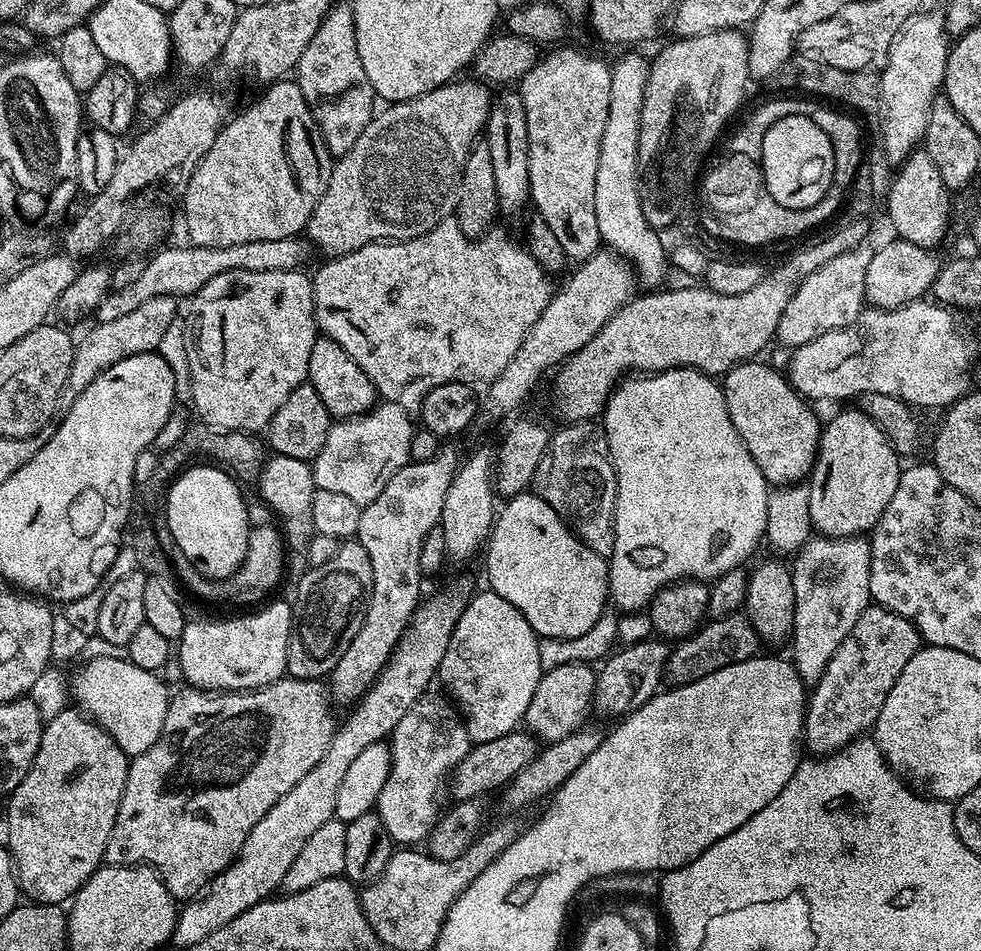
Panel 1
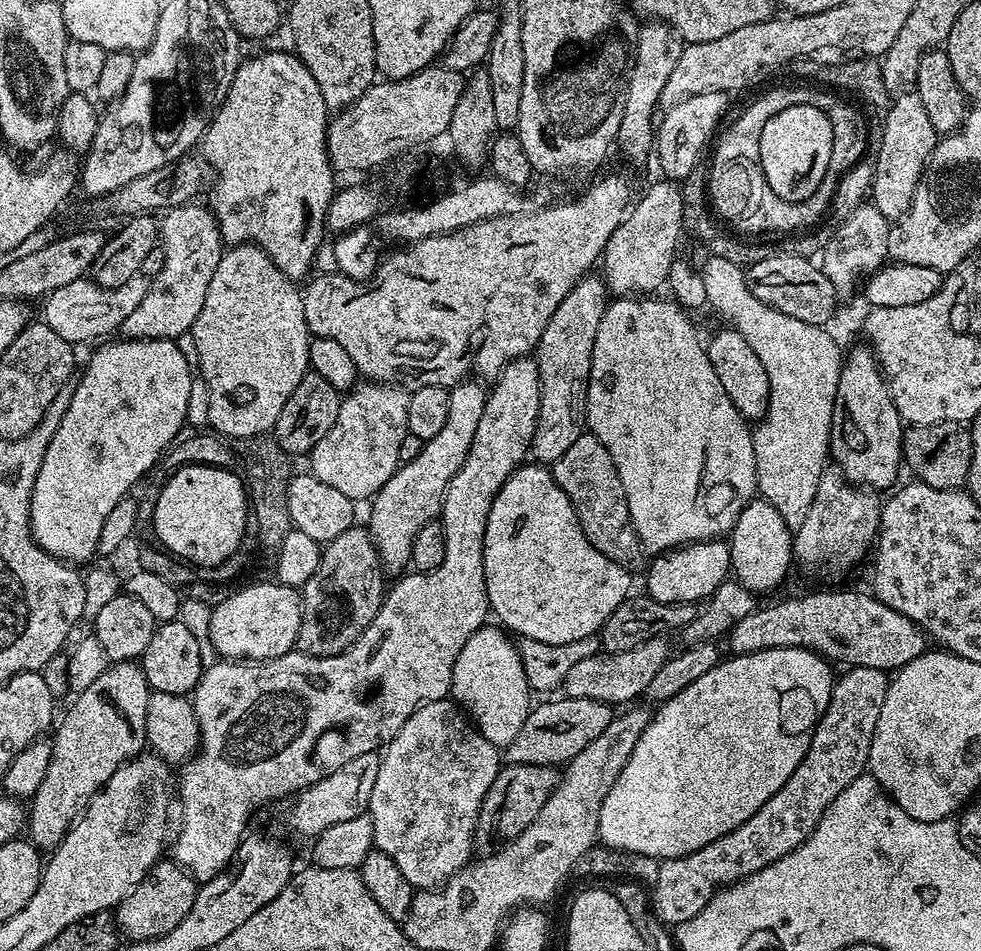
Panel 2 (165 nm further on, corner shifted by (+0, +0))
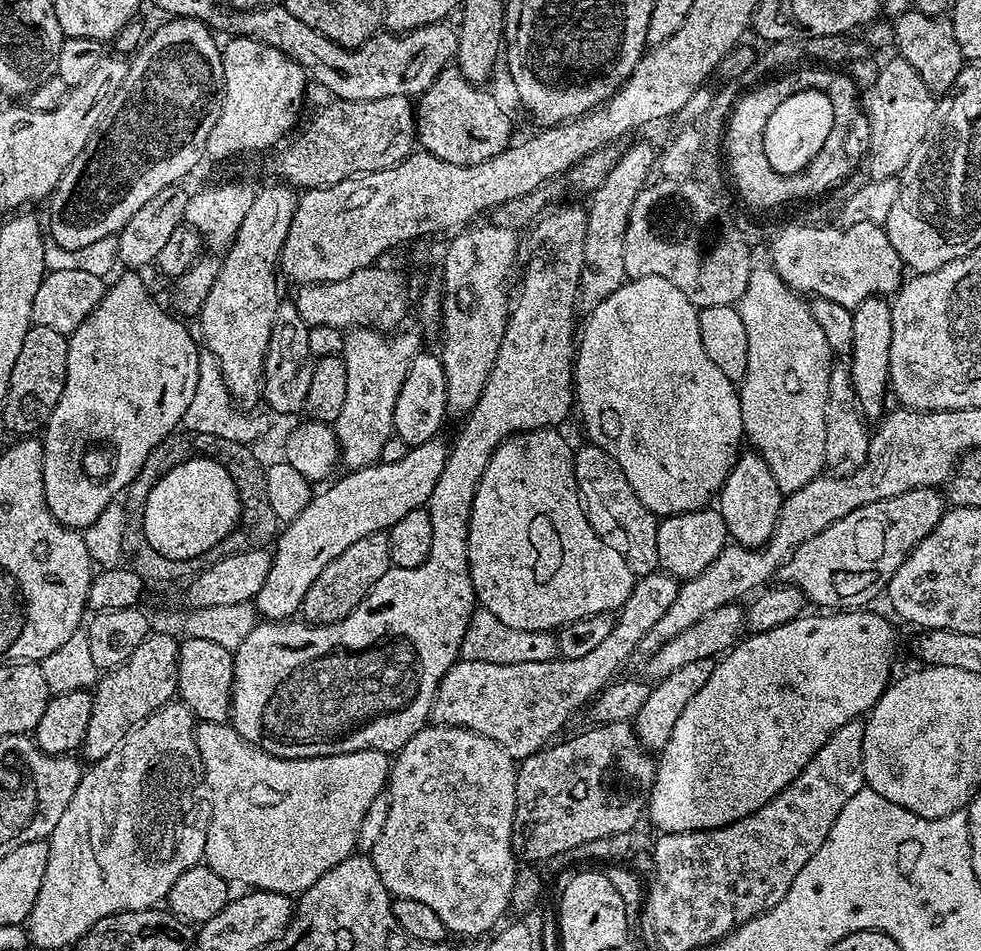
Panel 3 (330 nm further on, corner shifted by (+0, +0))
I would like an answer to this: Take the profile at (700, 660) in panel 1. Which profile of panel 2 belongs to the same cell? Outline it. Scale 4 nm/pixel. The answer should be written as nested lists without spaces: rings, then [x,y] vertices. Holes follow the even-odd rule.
[[[808,592],[765,608],[758,606],[728,633],[726,643],[732,647],[731,655],[745,656],[775,648],[805,648],[837,665],[873,668],[886,673],[906,666],[906,662],[914,662],[914,658],[926,650],[923,630],[904,614],[898,614],[898,610],[890,610],[875,594],[865,592]]]

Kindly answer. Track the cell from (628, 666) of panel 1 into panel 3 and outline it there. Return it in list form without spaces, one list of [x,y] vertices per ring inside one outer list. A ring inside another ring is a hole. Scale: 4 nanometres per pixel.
[[[915,488],[906,494],[898,494],[894,498],[886,498],[878,502],[870,502],[858,506],[858,510],[850,510],[846,518],[838,518],[826,530],[808,538],[790,554],[790,558],[780,567],[778,576],[785,585],[799,590],[809,605],[817,604],[820,610],[860,610],[871,600],[876,600],[888,591],[890,578],[906,562],[920,542],[930,534],[938,522],[944,517],[946,501],[936,488]]]

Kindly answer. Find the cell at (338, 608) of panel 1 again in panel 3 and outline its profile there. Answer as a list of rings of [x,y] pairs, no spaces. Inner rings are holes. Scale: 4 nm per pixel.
[[[387,535],[367,536],[346,546],[346,550],[342,550],[342,554],[334,557],[326,566],[326,570],[322,570],[318,578],[314,578],[310,590],[306,590],[303,619],[310,624],[333,624],[346,618],[346,614],[354,611],[358,602],[362,602],[374,582],[378,582],[378,578],[382,578],[382,574],[386,574],[389,567]]]

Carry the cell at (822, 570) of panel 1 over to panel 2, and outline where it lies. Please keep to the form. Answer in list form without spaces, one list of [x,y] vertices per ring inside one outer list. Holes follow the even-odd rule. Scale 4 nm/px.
[[[825,479],[810,504],[802,526],[793,533],[793,555],[804,564],[828,564],[846,568],[870,552],[880,530],[881,497],[864,486]]]

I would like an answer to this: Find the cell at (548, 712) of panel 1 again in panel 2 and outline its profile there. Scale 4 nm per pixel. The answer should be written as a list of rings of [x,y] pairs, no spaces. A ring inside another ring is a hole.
[[[655,636],[630,650],[621,652],[599,650],[592,657],[583,658],[582,662],[575,663],[566,674],[562,683],[563,695],[574,698],[594,698],[598,702],[606,702],[613,706],[627,705],[635,701],[632,700],[635,696],[643,697],[646,686],[650,686],[654,674],[662,670],[662,666],[669,658],[670,647],[668,648],[666,641],[664,636]]]

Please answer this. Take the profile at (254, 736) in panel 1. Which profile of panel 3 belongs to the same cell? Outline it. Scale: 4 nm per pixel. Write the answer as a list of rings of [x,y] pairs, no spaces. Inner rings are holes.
[[[560,208],[557,212],[549,211],[541,215],[535,221],[531,229],[533,246],[532,256],[528,265],[524,268],[524,281],[520,284],[520,293],[515,293],[514,303],[508,313],[508,325],[502,334],[502,346],[498,350],[498,358],[494,358],[494,370],[486,378],[486,386],[482,386],[482,398],[474,406],[474,410],[463,417],[460,433],[456,441],[451,441],[446,466],[442,466],[442,474],[438,478],[434,490],[430,494],[426,505],[430,526],[432,527],[432,553],[428,555],[425,564],[419,564],[416,568],[389,567],[378,582],[358,602],[358,606],[346,618],[342,618],[333,624],[310,624],[307,622],[260,622],[256,627],[242,638],[242,642],[234,650],[232,661],[232,703],[230,705],[230,723],[243,740],[256,748],[261,748],[266,754],[286,758],[287,760],[301,760],[302,758],[314,758],[315,756],[337,756],[338,754],[350,754],[362,750],[378,750],[395,754],[419,728],[429,723],[432,715],[432,704],[436,701],[436,691],[442,682],[444,675],[461,659],[460,647],[466,637],[467,627],[470,626],[472,613],[478,608],[476,591],[472,585],[472,579],[468,573],[468,515],[472,509],[472,502],[476,487],[490,458],[495,454],[496,448],[509,436],[515,436],[518,432],[536,432],[540,428],[560,426],[560,423],[571,413],[574,408],[574,332],[572,336],[572,319],[578,316],[578,289],[580,287],[580,275],[582,274],[582,254],[586,242],[587,211],[580,208]]]

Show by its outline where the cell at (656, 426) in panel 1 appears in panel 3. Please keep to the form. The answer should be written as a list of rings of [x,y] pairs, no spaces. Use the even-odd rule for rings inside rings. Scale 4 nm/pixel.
[[[646,277],[637,280],[628,280],[606,302],[602,302],[593,312],[587,313],[584,324],[584,333],[579,333],[578,343],[574,348],[574,408],[580,411],[580,420],[588,431],[587,438],[593,445],[608,453],[609,459],[620,468],[625,475],[626,482],[633,488],[634,494],[641,502],[643,508],[647,508],[657,518],[665,516],[677,516],[683,512],[693,512],[705,507],[708,500],[719,493],[720,488],[726,482],[730,470],[734,466],[738,453],[741,451],[742,441],[745,439],[742,426],[742,410],[740,409],[740,394],[737,385],[710,358],[706,358],[706,350],[702,346],[702,336],[698,330],[698,318],[700,313],[678,290],[677,286],[666,282],[666,278]]]

